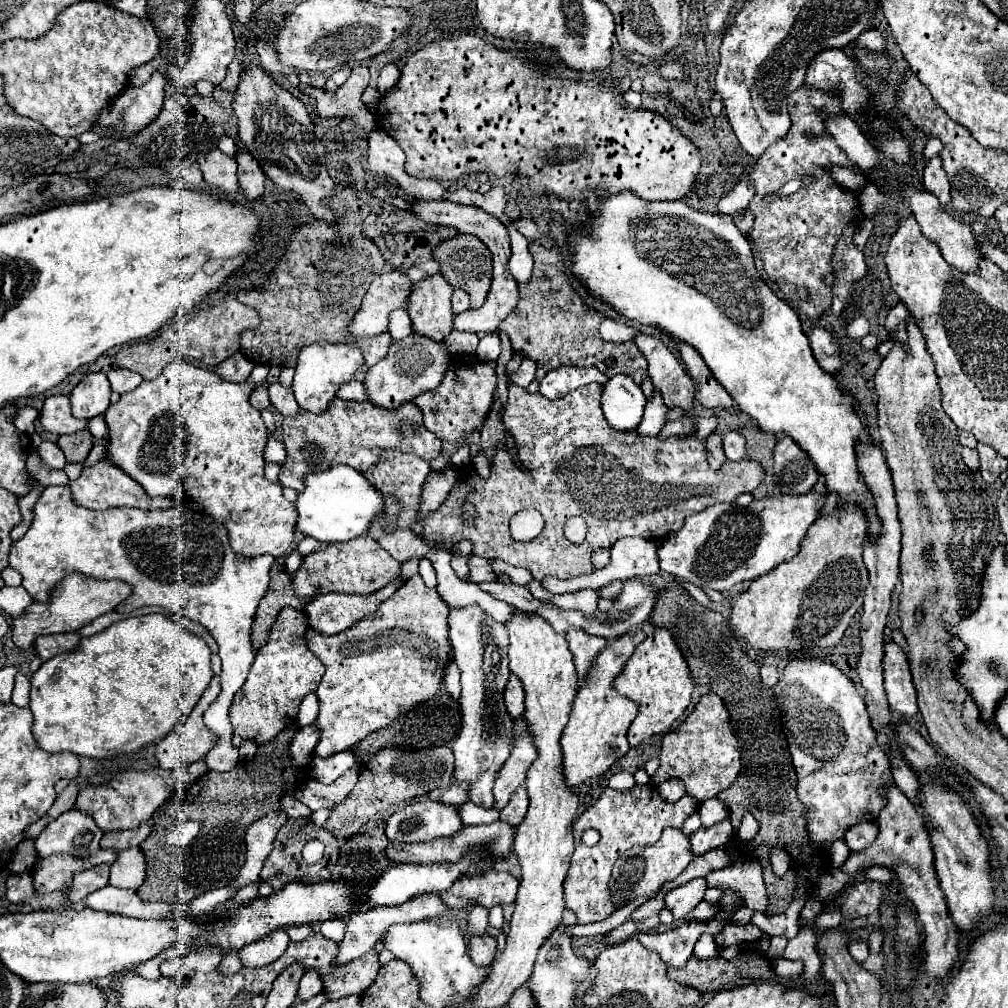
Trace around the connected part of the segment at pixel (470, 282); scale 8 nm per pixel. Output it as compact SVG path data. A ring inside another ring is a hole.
M459 234L451 240L441 242L435 250L433 250L435 260L441 266L441 274L445 276L445 280L455 286L455 288L463 288L469 296L471 296L471 308L481 308L487 292L489 292L489 284L491 284L491 254L487 250L487 246L477 238L477 236L469 236L469 234Z

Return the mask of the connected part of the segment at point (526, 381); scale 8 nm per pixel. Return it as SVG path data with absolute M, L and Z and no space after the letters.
M523 360L517 372L511 376L511 382L517 384L517 386L527 388L527 386L531 384L531 380L535 378L535 368L537 368L537 366L535 366L533 360Z

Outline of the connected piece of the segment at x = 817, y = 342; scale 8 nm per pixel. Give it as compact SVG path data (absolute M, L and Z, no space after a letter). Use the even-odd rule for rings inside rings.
M813 328L809 334L809 344L813 350L813 356L817 364L833 374L837 368L841 368L841 358L839 358L839 348L833 344L833 336L825 328Z

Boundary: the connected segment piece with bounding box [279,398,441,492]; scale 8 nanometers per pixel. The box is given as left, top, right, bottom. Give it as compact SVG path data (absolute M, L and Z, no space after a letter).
M335 398L323 414L301 410L297 418L285 418L283 444L287 458L281 464L279 482L295 492L303 490L303 476L307 472L327 470L337 464L347 464L357 472L365 472L373 468L385 448L417 454L423 460L431 460L441 452L441 440L423 426L423 414L417 404L409 402L395 410L385 410L371 402L347 402L341 398Z

